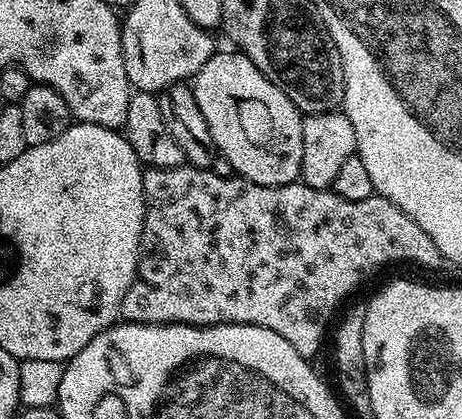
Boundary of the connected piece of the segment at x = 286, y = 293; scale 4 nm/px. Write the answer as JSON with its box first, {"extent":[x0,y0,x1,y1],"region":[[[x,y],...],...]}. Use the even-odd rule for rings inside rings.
{"extent":[120,164,443,360],"region":[[[188,164],[175,168],[148,167],[143,173],[143,192],[145,227],[141,233],[141,259],[137,262],[137,279],[131,284],[131,288],[127,288],[127,296],[123,296],[120,317],[125,322],[144,322],[146,326],[160,326],[163,322],[183,322],[187,326],[217,326],[220,322],[234,322],[271,328],[271,332],[279,332],[279,336],[283,336],[283,340],[287,340],[287,344],[291,344],[291,348],[295,348],[299,356],[313,360],[321,350],[321,341],[324,338],[326,341],[327,331],[334,321],[333,309],[372,270],[377,270],[388,262],[414,262],[417,266],[437,266],[443,262],[439,248],[435,248],[435,240],[431,240],[431,236],[427,236],[427,232],[423,232],[423,228],[419,228],[419,224],[415,224],[415,220],[411,220],[407,212],[380,196],[367,200],[343,200],[343,196],[333,193],[332,189],[316,190],[300,180],[282,186],[264,186],[248,182],[240,176],[215,176],[211,168],[200,170],[198,166]]]}

